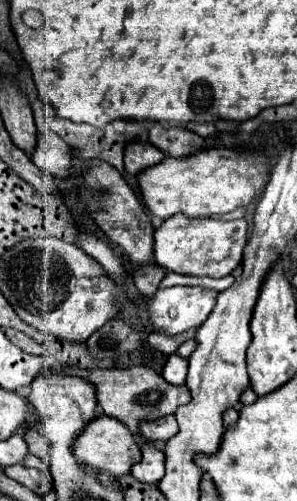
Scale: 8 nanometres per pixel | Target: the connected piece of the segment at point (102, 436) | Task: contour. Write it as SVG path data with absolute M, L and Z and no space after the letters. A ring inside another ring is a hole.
M99 415L85 425L83 433L79 433L79 437L75 437L75 441L71 443L71 453L79 461L79 467L85 473L105 471L113 477L121 477L125 473L129 473L131 465L139 463L139 459L141 459L139 445L135 443L131 431L107 415Z

